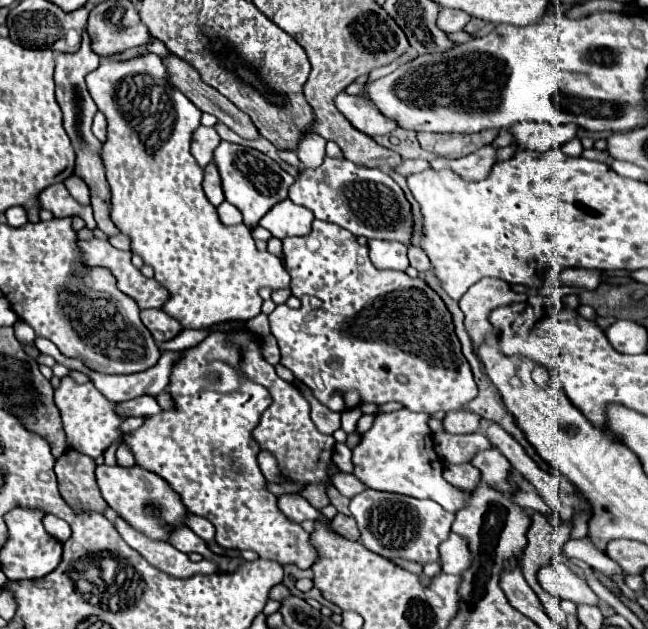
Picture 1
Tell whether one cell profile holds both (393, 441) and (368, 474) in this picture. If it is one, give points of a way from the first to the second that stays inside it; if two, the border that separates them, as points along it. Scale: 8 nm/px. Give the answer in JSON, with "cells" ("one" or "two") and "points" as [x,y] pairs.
{"cells":"one","points":[[381,459]]}

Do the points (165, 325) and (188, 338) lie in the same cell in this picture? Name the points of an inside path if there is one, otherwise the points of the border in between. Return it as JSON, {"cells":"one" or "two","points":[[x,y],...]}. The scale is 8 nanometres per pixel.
{"cells":"two","points":[[158,345],[160,343],[166,342],[167,340],[171,340],[171,338],[174,338],[175,336],[178,336],[179,332],[182,329]]}

